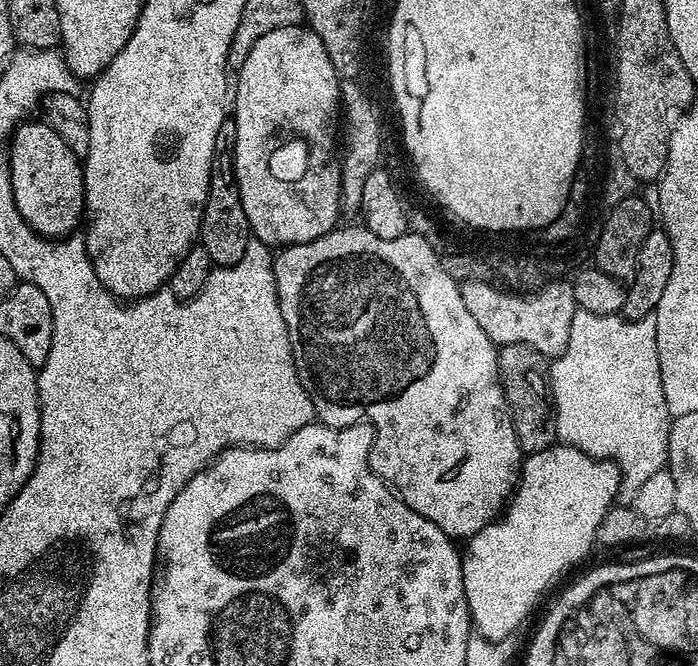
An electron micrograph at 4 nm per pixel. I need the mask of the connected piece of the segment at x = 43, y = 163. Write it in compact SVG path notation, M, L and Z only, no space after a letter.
M25 122L13 132L8 152L8 169L12 175L12 193L14 202L22 218L39 236L64 238L75 233L85 215L84 207L84 170L81 157L75 156L70 148L58 138L58 134L49 124L43 122Z

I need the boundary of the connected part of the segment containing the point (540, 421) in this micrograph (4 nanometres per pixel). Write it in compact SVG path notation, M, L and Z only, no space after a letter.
M514 342L503 345L497 351L496 370L521 453L531 454L552 447L557 443L556 403L552 393L549 361L538 350L534 350L534 346Z

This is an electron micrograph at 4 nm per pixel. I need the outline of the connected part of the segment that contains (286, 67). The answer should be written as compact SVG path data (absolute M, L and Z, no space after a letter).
M303 23L262 34L262 38L250 46L246 62L242 62L235 73L236 181L253 237L264 244L305 244L337 227L336 219L342 213L338 159L341 83L330 62L330 54L326 54L326 46L322 46L322 38Z

